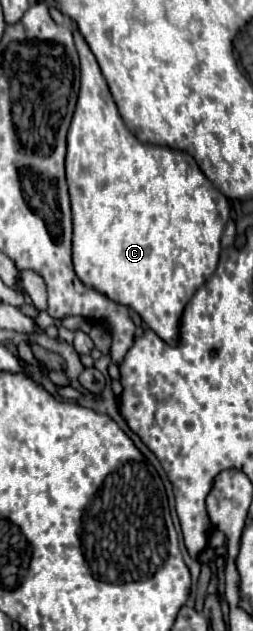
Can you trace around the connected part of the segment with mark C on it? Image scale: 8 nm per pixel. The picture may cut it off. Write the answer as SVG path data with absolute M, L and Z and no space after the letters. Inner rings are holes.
M72 23L72 27L74 43L80 57L80 95L68 131L66 153L66 179L74 219L74 271L84 285L100 291L118 305L132 307L142 317L142 321L168 345L178 345L180 319L194 289L188 285L186 279L188 275L206 279L216 271L220 255L220 237L226 221L230 219L230 203L204 177L198 163L188 153L160 145L140 143L126 129L106 85L106 79L100 73L94 53L80 35L76 23ZM182 253L192 255L196 271L188 273L184 269L184 261L180 261Z

